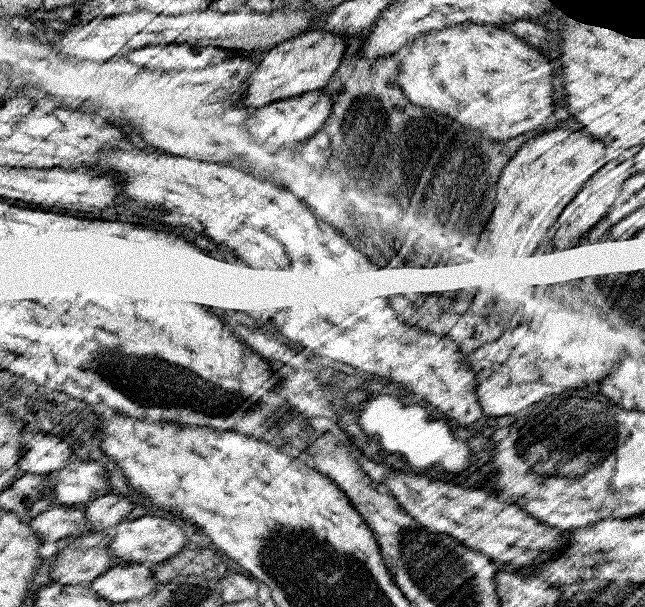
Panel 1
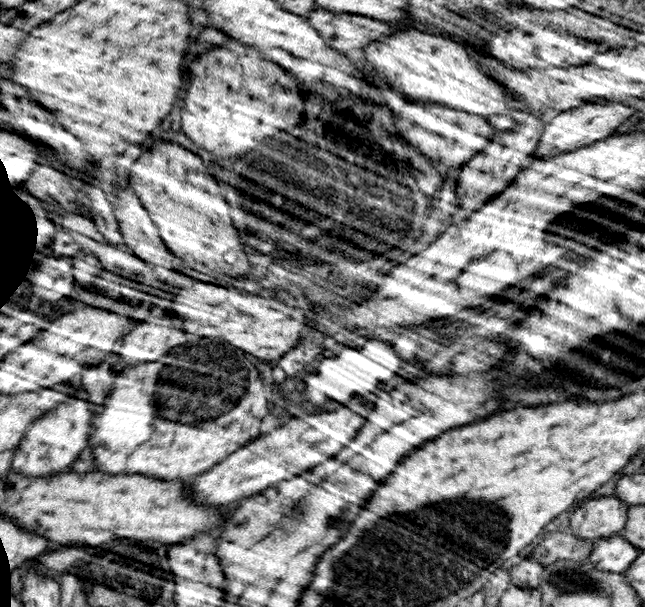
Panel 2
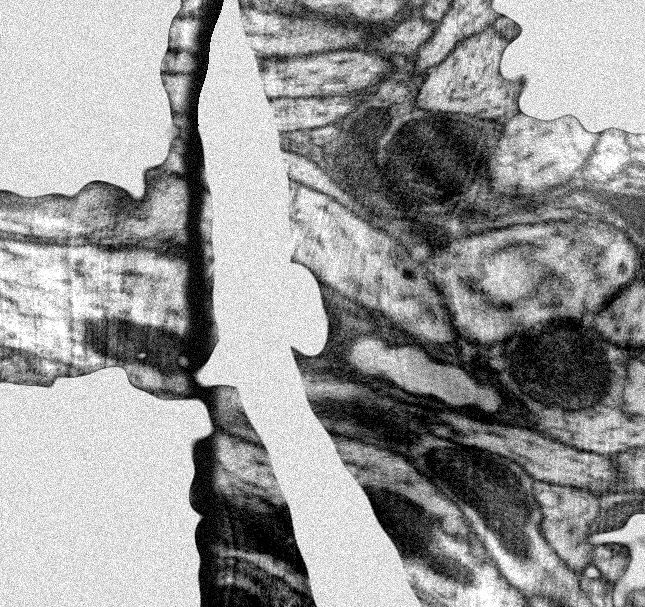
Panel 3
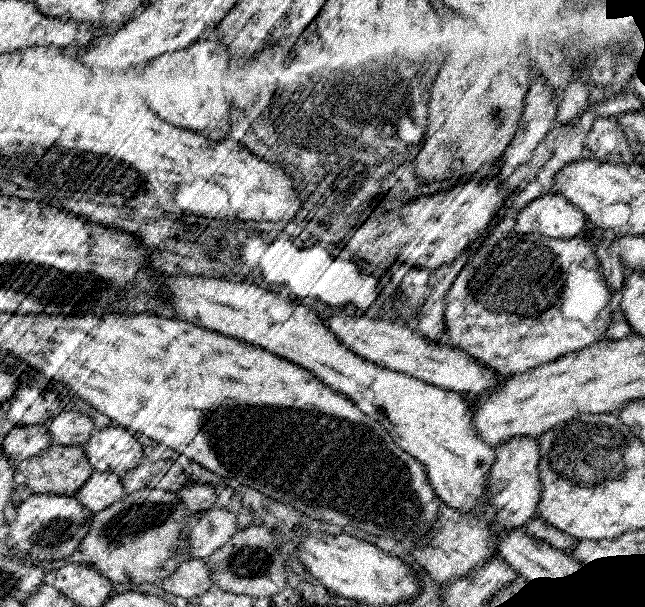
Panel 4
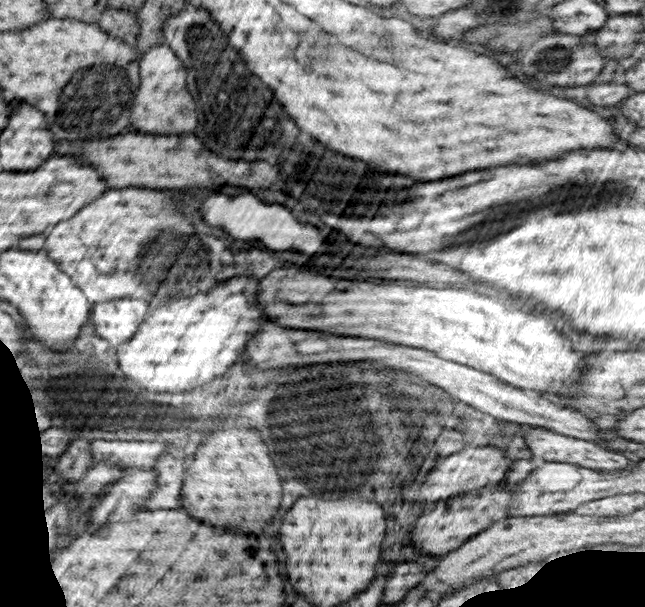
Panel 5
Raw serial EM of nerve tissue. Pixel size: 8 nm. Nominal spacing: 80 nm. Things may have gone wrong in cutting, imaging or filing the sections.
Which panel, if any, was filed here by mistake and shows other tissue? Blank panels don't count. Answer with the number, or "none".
none

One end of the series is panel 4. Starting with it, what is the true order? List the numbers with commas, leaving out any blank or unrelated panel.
4, 2, 1, 3, 5

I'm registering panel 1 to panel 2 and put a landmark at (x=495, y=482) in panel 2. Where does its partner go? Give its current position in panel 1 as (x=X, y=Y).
(x=259, y=498)

